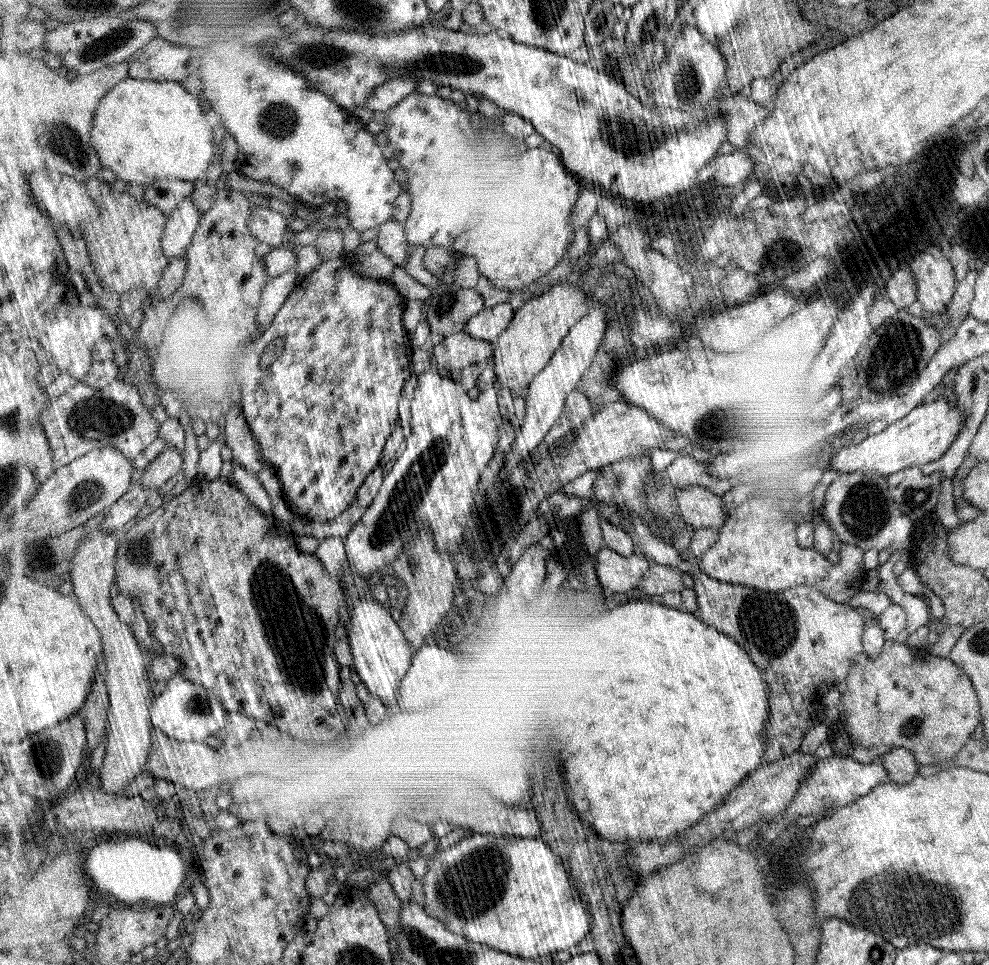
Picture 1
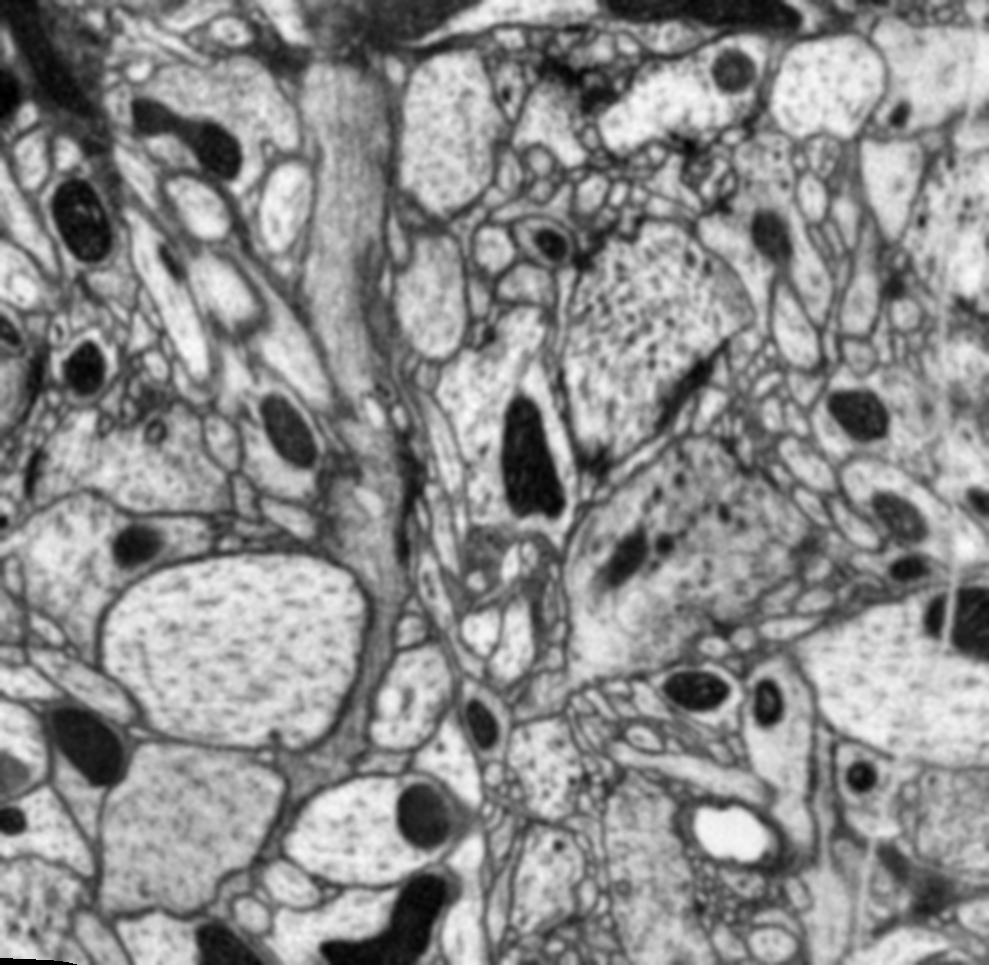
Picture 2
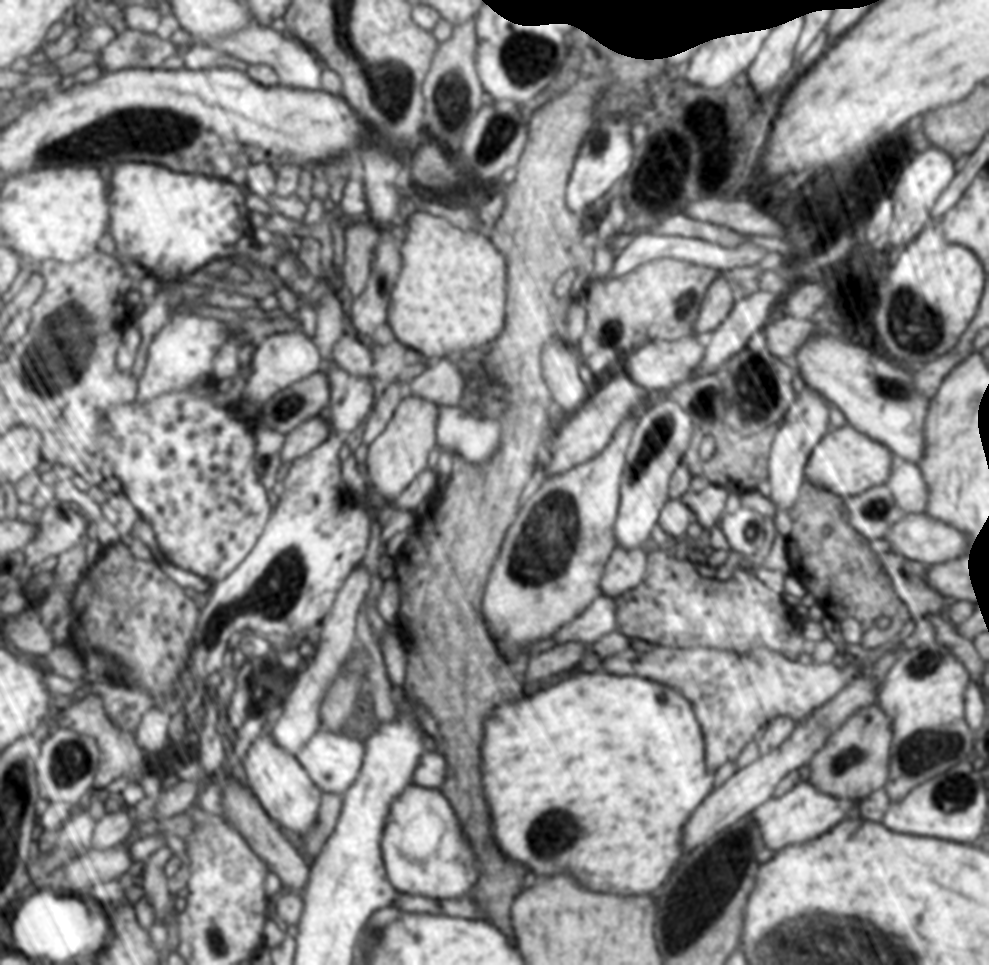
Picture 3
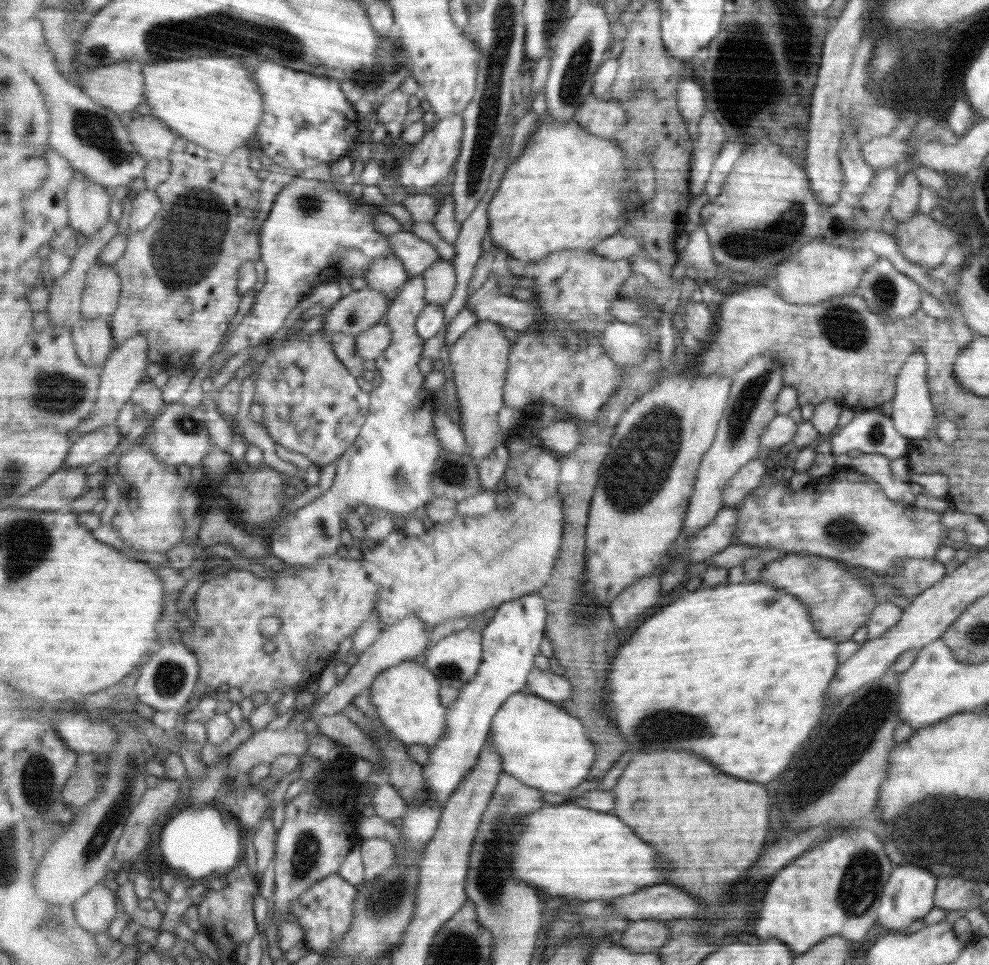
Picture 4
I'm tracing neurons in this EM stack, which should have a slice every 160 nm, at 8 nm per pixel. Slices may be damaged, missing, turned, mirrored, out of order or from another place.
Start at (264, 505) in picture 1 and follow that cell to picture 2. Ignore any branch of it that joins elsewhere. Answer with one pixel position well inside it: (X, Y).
(711, 402)

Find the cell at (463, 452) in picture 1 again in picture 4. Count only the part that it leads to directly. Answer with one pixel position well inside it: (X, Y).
(390, 469)

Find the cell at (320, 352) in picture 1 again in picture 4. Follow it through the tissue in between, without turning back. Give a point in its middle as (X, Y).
(311, 405)

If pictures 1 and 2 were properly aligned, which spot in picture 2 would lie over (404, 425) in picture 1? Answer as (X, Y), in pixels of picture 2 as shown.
(552, 353)

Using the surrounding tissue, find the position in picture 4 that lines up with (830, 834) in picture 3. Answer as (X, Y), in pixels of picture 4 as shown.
(948, 715)

